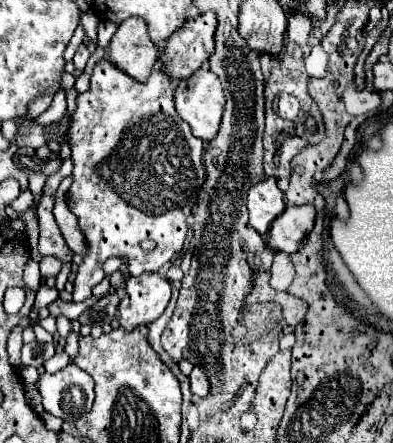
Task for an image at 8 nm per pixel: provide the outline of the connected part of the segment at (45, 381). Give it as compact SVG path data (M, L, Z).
M69 364L55 374L47 374L47 372L39 374L37 388L39 388L39 394L43 396L43 406L49 414L59 416L63 420L73 418L71 404L63 404L65 394L69 392L71 386L77 386L83 392L81 410L85 408L89 412L95 400L95 392L93 392L93 378L85 370L77 368L75 364Z

